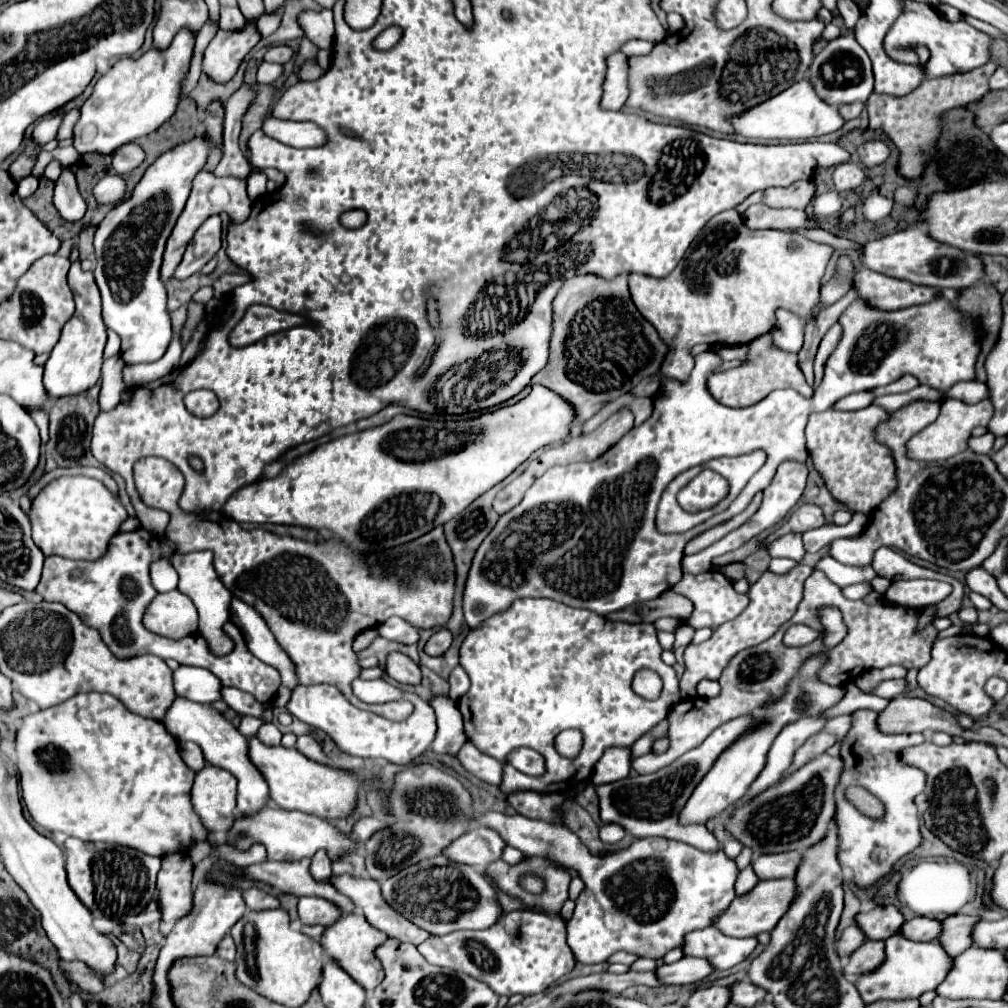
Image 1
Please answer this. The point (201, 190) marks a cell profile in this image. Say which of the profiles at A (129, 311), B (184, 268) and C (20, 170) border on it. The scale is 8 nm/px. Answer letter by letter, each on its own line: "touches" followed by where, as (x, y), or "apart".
A: touches (173, 227)
B: touches (190, 240)
C: apart

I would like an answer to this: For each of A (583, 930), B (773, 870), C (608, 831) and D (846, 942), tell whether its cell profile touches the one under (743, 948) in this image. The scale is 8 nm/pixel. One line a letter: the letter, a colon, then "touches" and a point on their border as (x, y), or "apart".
A: touches (693, 931)
B: apart
C: apart
D: apart

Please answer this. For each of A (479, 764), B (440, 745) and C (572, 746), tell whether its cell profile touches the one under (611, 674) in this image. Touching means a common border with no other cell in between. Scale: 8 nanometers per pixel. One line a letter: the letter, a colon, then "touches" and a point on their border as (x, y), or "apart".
A: touches (492, 757)
B: touches (463, 720)
C: touches (581, 747)

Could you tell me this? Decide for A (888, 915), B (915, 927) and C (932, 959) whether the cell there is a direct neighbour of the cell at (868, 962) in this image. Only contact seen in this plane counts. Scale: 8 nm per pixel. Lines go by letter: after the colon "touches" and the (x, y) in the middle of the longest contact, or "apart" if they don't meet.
A: touches (875, 939)
B: apart
C: touches (882, 962)

